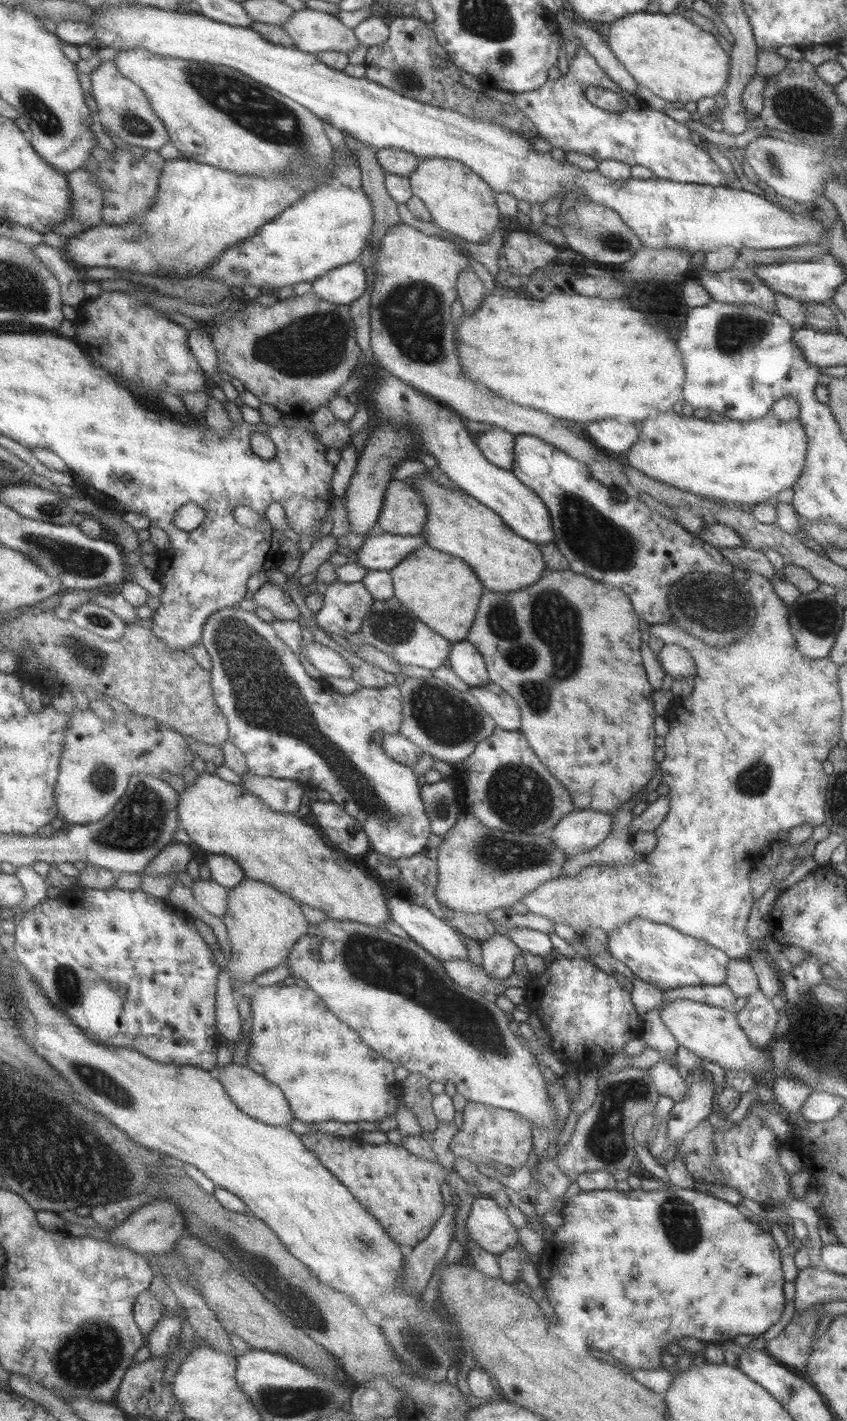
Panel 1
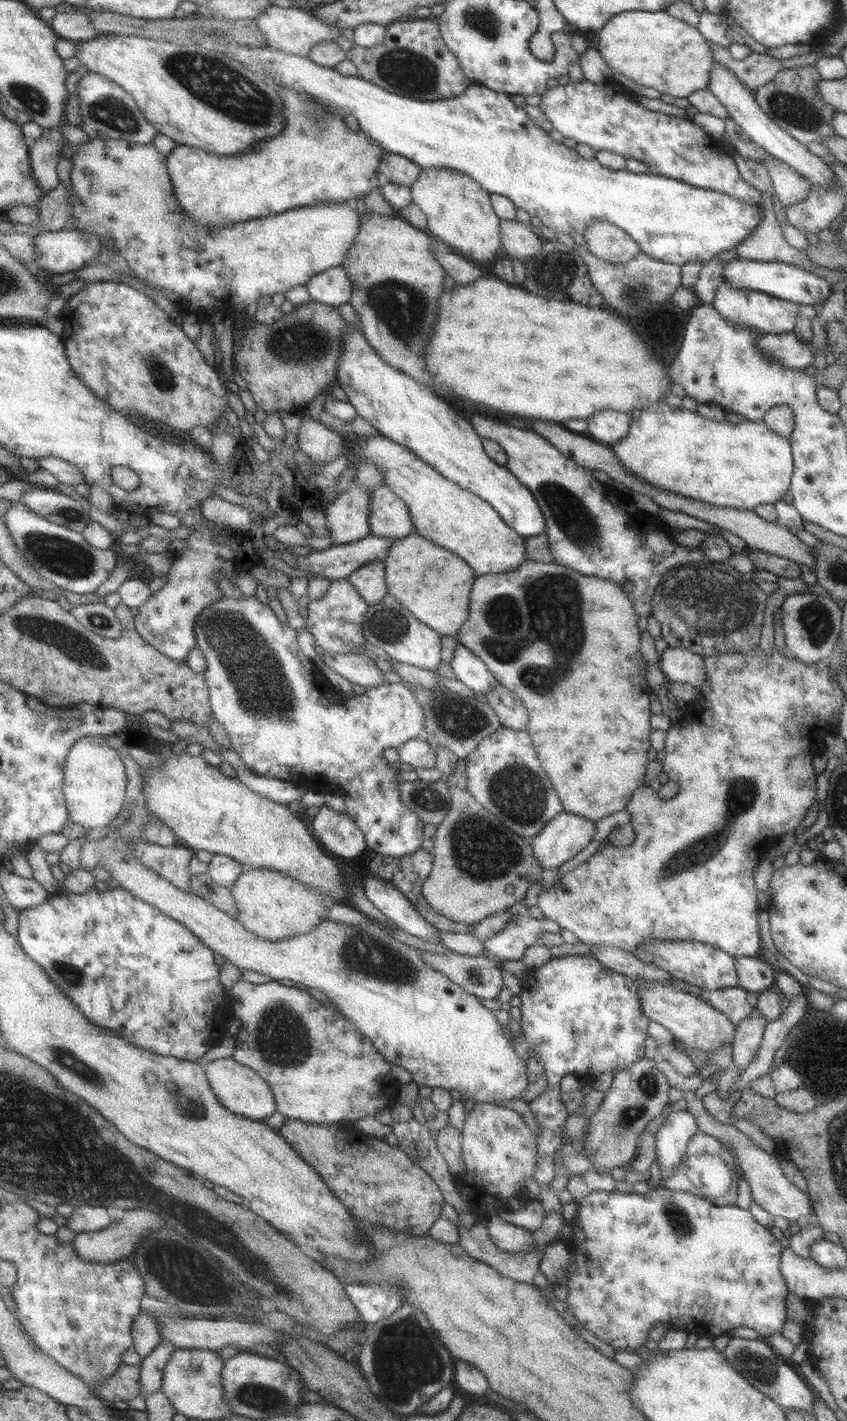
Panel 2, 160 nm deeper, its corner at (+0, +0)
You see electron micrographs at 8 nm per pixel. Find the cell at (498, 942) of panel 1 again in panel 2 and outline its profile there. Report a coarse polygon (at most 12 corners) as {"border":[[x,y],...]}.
{"border":[[520,916],[485,942],[493,960],[519,960],[540,943],[559,933],[546,916]]}

